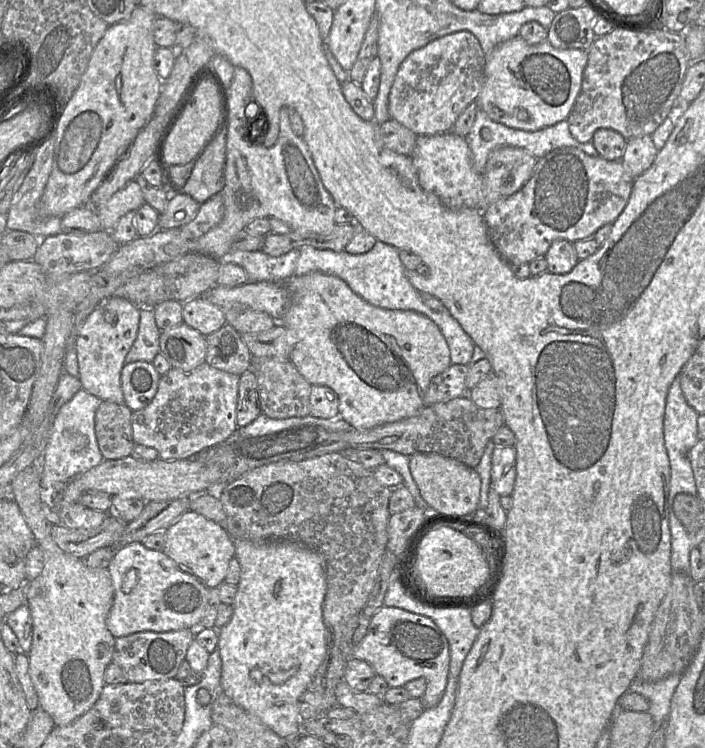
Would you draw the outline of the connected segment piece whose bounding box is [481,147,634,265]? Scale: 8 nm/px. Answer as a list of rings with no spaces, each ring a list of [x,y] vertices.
[[[574,147],[556,148],[537,160],[532,176],[520,190],[481,210],[488,236],[509,265],[529,263],[544,256],[555,240],[574,243],[594,237],[600,227],[613,224],[629,199],[633,180],[621,160],[609,161],[600,156],[589,156]]]

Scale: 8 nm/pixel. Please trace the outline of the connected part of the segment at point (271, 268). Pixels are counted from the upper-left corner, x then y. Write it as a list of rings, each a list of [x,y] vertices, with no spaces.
[[[298,248],[275,257],[261,250],[231,250],[223,260],[241,266],[247,273],[248,282],[285,281],[294,276],[299,255]]]

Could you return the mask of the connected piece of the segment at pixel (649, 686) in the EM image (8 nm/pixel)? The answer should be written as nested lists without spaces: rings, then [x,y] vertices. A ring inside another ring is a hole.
[[[673,674],[653,683],[636,678],[627,690],[627,692],[637,692],[647,699],[649,703],[648,713],[653,718],[655,730],[668,718],[671,699],[681,677],[682,674]]]

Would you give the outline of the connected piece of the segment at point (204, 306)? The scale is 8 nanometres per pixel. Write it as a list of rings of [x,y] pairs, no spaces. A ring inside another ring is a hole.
[[[205,296],[184,302],[182,315],[185,324],[199,331],[205,337],[226,323],[223,309],[213,304]]]

